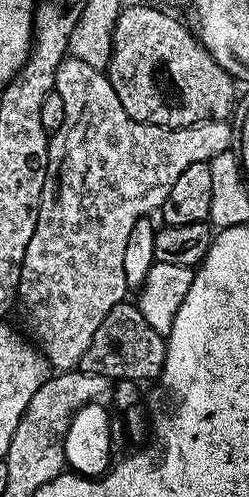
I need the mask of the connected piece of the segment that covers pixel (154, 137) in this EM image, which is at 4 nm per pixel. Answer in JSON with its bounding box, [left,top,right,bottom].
[16,57,233,370]

